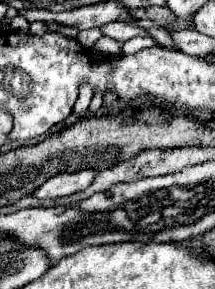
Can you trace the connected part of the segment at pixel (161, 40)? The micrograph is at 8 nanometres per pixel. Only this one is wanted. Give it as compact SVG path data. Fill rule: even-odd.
M151 28L149 30L149 36L159 44L159 46L167 46L167 48L175 48L173 46L173 40L171 40L171 36L169 36L169 32L167 30L159 30L159 28Z

